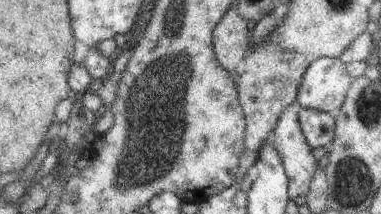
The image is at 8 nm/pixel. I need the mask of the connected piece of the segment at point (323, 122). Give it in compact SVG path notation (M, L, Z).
M300 108L299 122L304 137L311 149L331 145L336 137L334 117L323 111Z

